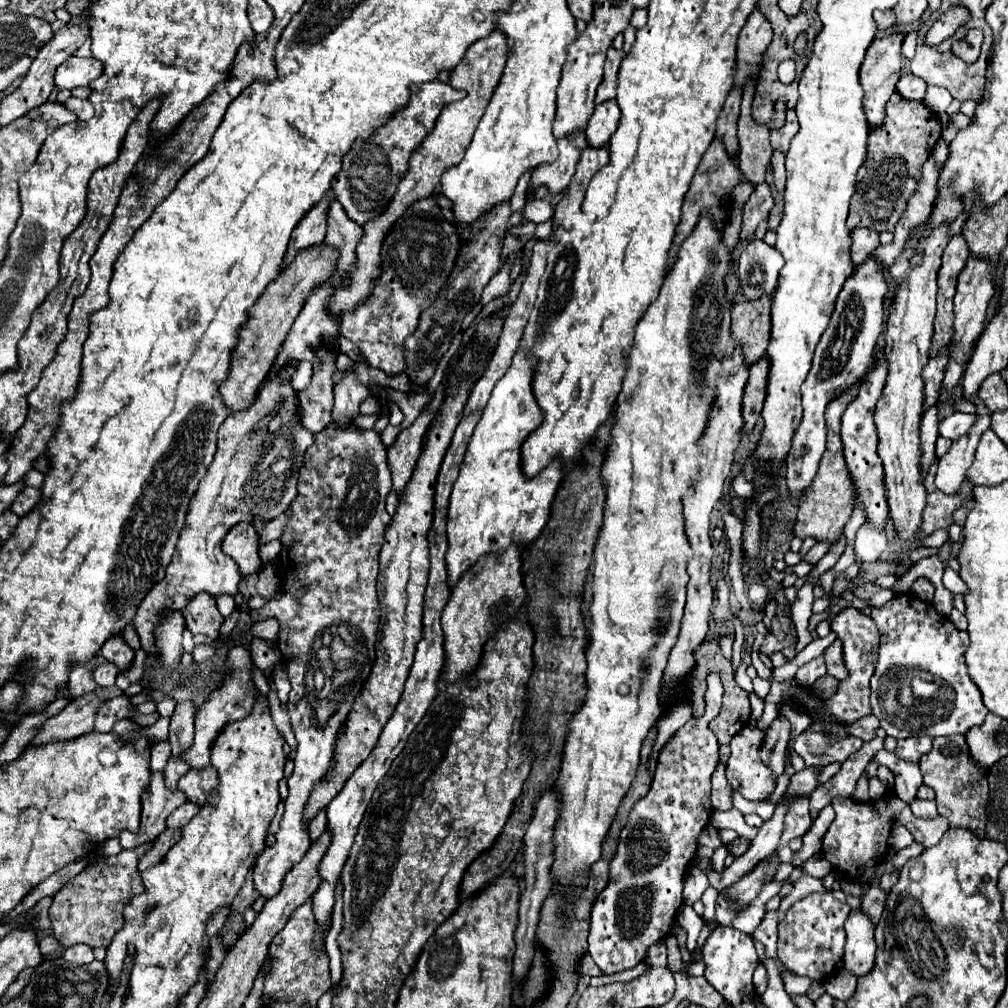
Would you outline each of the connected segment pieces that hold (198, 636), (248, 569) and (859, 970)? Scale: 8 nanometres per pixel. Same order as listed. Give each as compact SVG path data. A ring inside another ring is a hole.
M196 595L184 609L184 619L196 643L212 643L220 637L220 625L224 617L216 609L216 601L212 595Z
M238 523L232 527L222 543L222 551L238 563L240 575L244 577L258 573L262 567L258 557L258 533L252 523Z
M850 911L846 919L846 953L844 953L844 967L854 975L866 975L874 967L874 923L862 911Z

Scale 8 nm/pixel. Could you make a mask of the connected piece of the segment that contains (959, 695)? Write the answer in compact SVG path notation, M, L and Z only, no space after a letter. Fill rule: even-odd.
M912 593L896 595L882 607L874 607L870 611L870 617L874 619L878 631L880 631L880 647L878 647L878 661L876 661L876 671L872 675L872 713L878 717L880 727L886 731L888 737L894 739L904 739L912 735L930 735L930 737L940 737L940 735L964 735L970 727L976 727L984 723L988 709L984 707L980 699L978 687L972 683L966 663L964 663L964 651L970 643L966 631L958 631L954 623L940 615L932 603L916 599ZM910 677L920 677L926 683L938 685L932 695L916 695L908 693Z

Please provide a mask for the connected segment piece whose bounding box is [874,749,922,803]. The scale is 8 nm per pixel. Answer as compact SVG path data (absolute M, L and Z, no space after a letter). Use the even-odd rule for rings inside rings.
M880 751L876 757L878 765L886 765L892 773L894 773L894 793L910 803L916 797L918 787L922 785L922 775L918 765L914 763L904 763L904 759L896 759L896 753L888 753L888 751Z

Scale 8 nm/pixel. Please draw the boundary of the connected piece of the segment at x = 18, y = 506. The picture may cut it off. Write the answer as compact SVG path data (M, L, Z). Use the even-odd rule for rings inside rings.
M24 487L24 489L18 493L16 501L12 501L10 511L22 517L22 515L26 515L28 511L32 511L32 507L34 507L36 503L40 503L40 489Z

